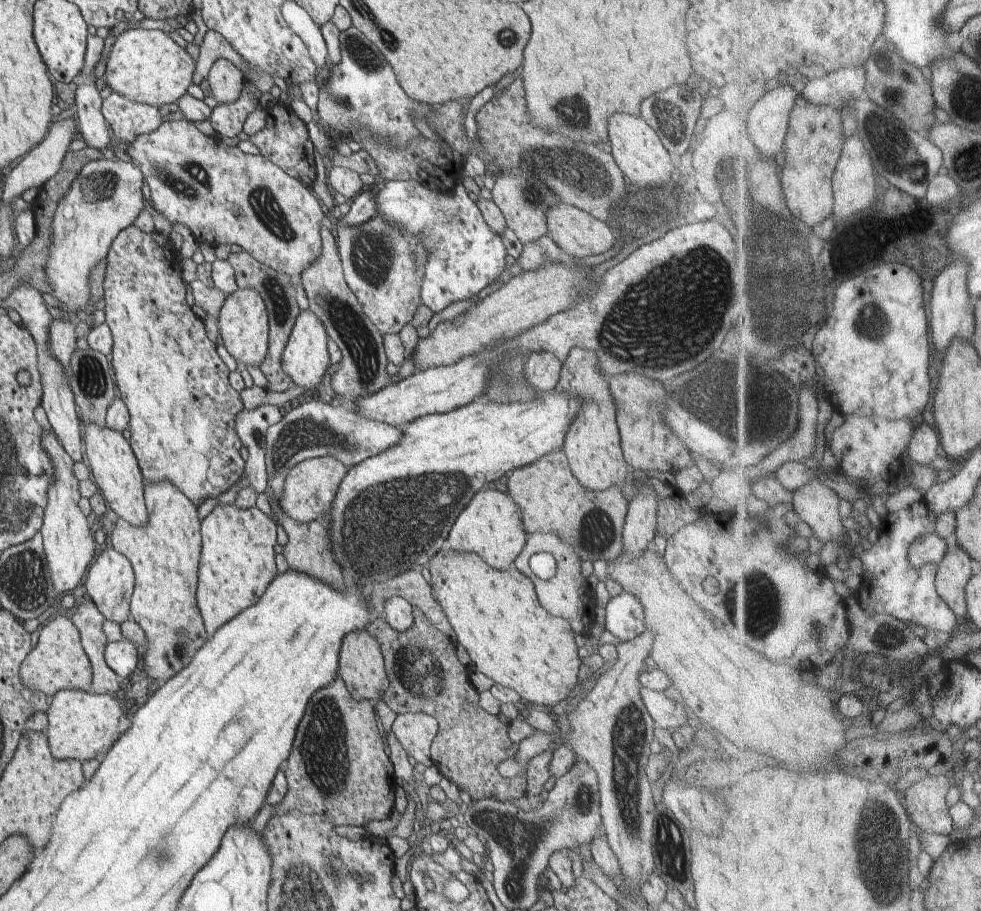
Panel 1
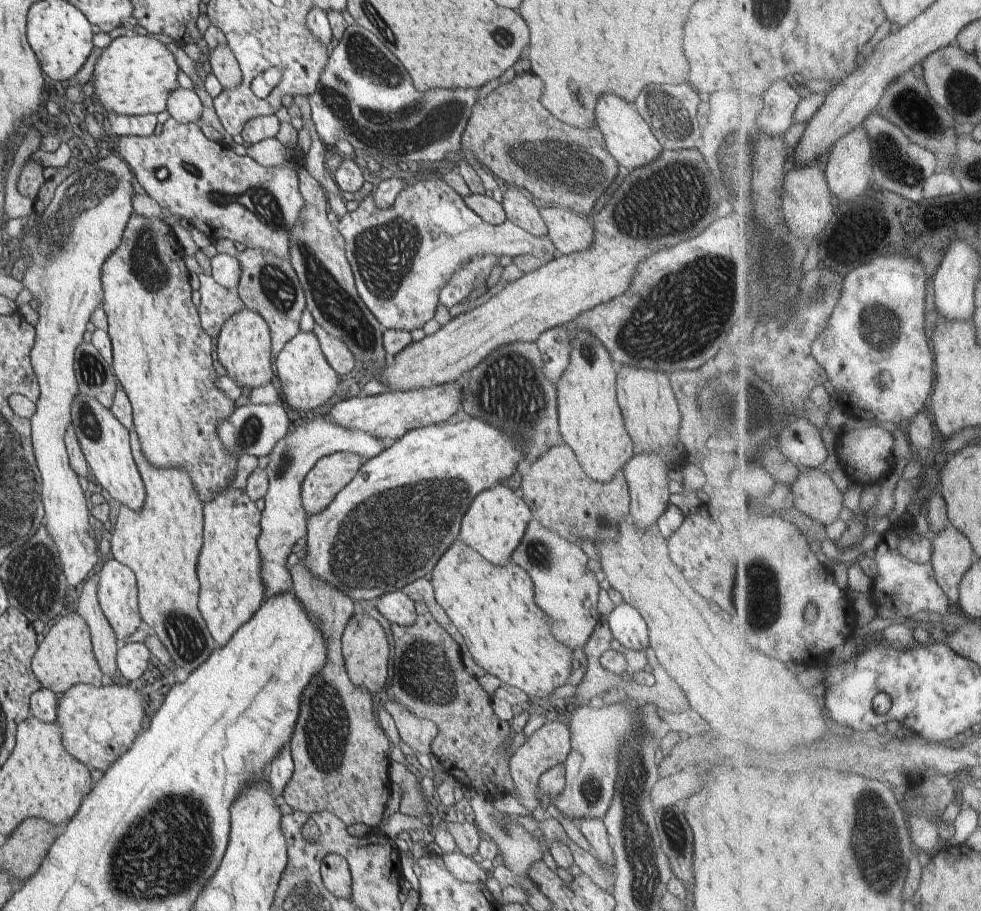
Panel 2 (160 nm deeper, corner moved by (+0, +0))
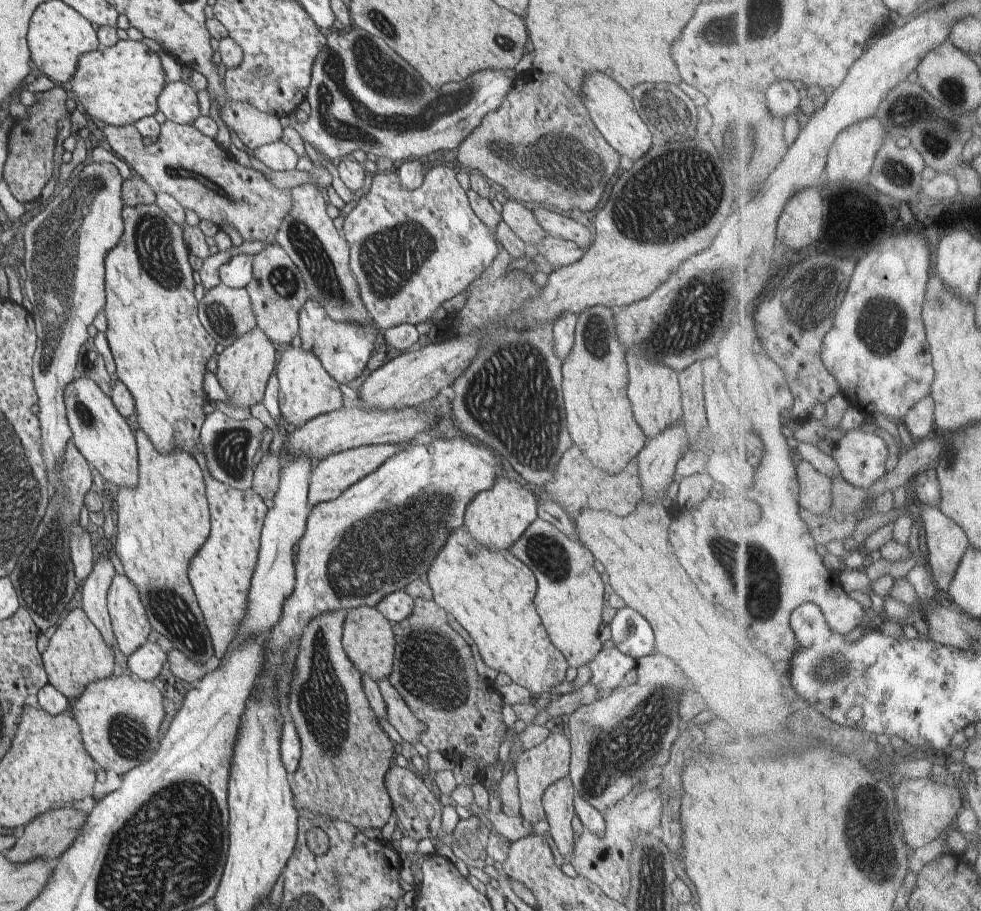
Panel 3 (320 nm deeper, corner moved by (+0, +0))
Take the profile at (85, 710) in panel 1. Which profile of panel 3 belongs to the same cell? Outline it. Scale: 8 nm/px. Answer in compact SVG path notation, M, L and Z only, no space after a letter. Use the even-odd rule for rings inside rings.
M134 675L108 677L90 683L84 692L72 702L72 714L78 721L86 750L95 760L97 767L126 774L130 768L150 760L158 748L158 726L162 724L164 696L152 681Z

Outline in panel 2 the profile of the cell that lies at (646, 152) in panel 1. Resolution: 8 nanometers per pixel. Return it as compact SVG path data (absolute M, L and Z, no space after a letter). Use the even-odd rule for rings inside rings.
M608 93L606 96L600 95L594 116L596 116L596 124L598 124L600 132L604 134L606 149L620 165L626 166L626 168L638 168L638 166L644 166L644 164L652 162L662 152L662 146L658 144L656 136L650 130L650 126L626 102L626 99L622 100L620 96L614 93Z

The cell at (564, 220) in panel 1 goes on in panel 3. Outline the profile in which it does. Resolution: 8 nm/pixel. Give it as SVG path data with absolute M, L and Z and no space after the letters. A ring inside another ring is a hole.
M543 207L531 209L538 224L544 229L546 236L572 241L581 249L592 244L594 231L572 218L567 218L558 212L548 211Z

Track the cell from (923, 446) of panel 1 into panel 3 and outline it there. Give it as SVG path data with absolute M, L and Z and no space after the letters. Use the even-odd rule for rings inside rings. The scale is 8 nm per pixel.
M930 394L904 416L904 423L914 436L925 440L930 432L939 431L937 416L935 415L936 410L936 397Z

